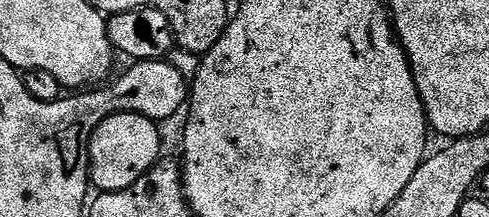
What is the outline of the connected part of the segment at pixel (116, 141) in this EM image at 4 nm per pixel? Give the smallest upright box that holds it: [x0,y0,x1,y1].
[90,113,162,193]

